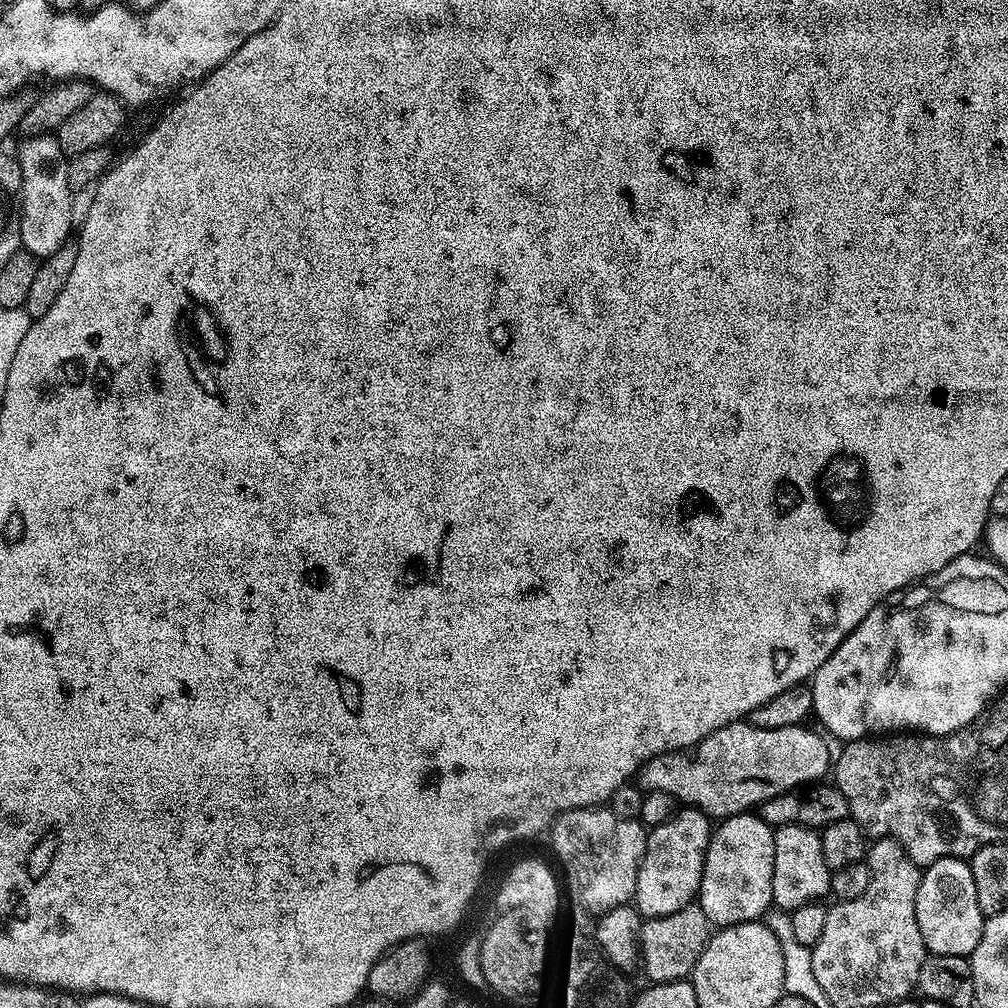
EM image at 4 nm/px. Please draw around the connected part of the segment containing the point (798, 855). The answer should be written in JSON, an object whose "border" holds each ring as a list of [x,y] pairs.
{"border":[[[781,824],[774,831],[774,886],[772,903],[785,913],[823,901],[832,886],[832,872],[822,858],[820,832],[804,824]]]}

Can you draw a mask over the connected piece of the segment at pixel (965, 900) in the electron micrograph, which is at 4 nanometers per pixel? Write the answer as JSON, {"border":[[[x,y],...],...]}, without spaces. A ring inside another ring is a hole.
{"border":[[[943,856],[923,869],[916,899],[916,917],[918,930],[922,930],[925,953],[933,956],[954,954],[971,957],[972,952],[978,946],[978,938],[982,938],[986,917],[978,906],[978,890],[974,890],[974,874],[971,863],[967,859],[958,856]]]}

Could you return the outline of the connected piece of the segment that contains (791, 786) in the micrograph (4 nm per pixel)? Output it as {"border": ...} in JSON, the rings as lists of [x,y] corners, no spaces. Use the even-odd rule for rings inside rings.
{"border":[[[752,722],[727,724],[714,730],[714,734],[702,738],[702,742],[693,748],[679,748],[676,752],[663,752],[650,758],[650,762],[643,764],[638,773],[639,787],[644,792],[670,794],[681,805],[697,808],[710,818],[723,818],[759,809],[760,805],[778,794],[811,785],[829,775],[829,741],[819,731],[811,732],[807,726],[788,725],[785,722],[779,725],[780,728],[759,728],[756,724],[748,723]]]}

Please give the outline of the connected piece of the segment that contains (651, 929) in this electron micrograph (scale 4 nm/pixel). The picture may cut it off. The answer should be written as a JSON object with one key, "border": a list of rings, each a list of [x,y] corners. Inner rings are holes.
{"border":[[[699,903],[687,904],[682,910],[665,916],[645,919],[640,933],[642,964],[652,984],[669,984],[691,977],[694,966],[708,945],[710,925]]]}

